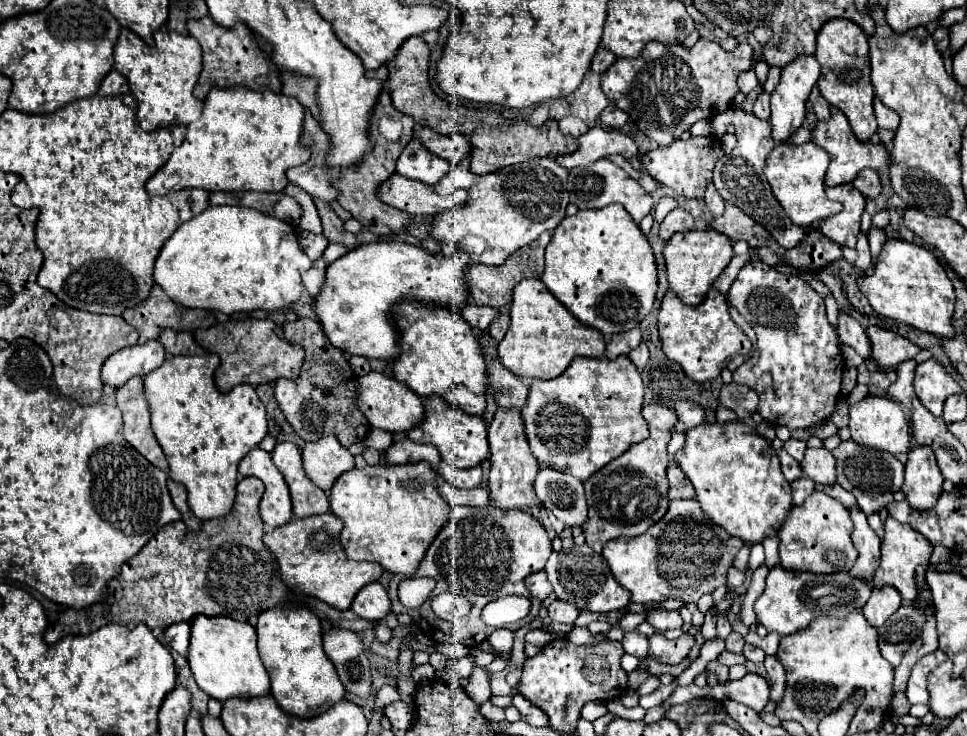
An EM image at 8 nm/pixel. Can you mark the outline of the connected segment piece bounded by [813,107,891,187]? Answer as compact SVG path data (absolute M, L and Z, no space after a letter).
M831 107L831 119L829 123L817 123L813 129L813 143L817 143L819 147L823 147L829 153L829 169L825 175L825 185L827 187L835 187L835 185L843 185L843 183L851 183L863 169L887 169L891 163L891 155L885 149L883 143L873 145L871 141L859 141L853 131L851 125L847 121L847 117L837 109Z

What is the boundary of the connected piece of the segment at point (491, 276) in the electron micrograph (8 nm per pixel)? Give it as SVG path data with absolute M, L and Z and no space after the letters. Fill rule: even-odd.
M545 231L543 235L539 235L539 239L535 239L535 243L529 243L527 247L515 251L503 265L499 267L487 267L483 263L473 263L467 267L467 279L469 279L469 293L475 305L489 305L495 307L499 311L507 311L512 301L513 287L521 281L521 279L537 279L543 275L543 267L545 267L545 247L551 243L551 231Z

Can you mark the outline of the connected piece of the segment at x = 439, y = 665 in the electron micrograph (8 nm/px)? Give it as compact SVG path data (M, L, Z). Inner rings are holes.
M433 643L433 653L429 655L431 659L429 659L429 663L433 665L433 669L435 671L441 671L441 669L445 669L445 663L447 663L447 657L445 657L445 653L441 653L439 649L437 649L437 645Z

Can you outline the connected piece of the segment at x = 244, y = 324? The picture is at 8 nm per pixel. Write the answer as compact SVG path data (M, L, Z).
M249 317L239 321L217 323L209 329L199 329L193 335L203 349L221 357L221 365L215 371L215 385L219 387L219 391L231 391L235 385L241 383L257 387L261 383L273 383L279 377L297 379L305 357L303 347L283 339L281 327L275 325L271 319Z

